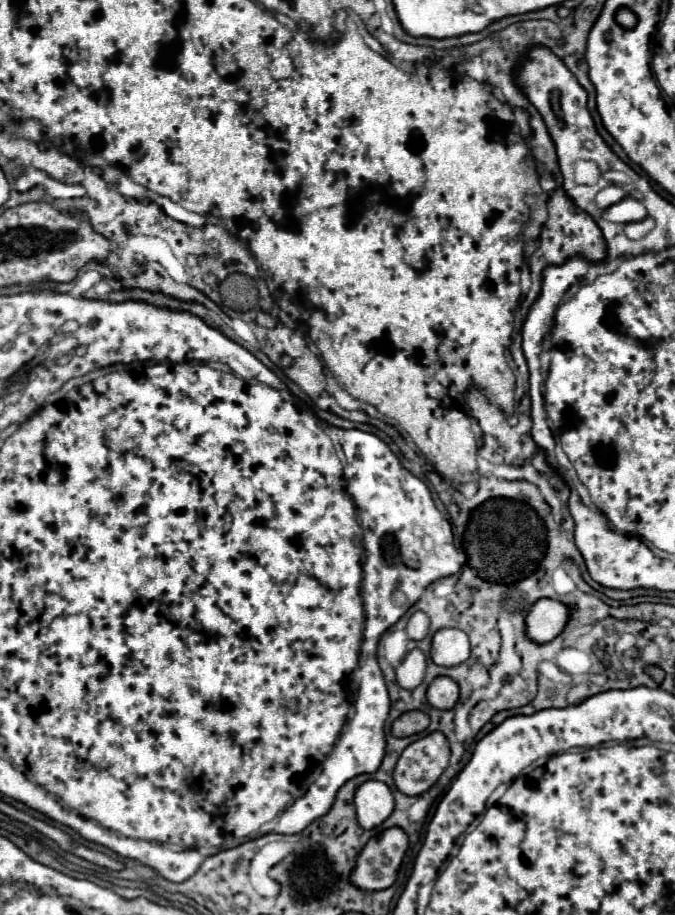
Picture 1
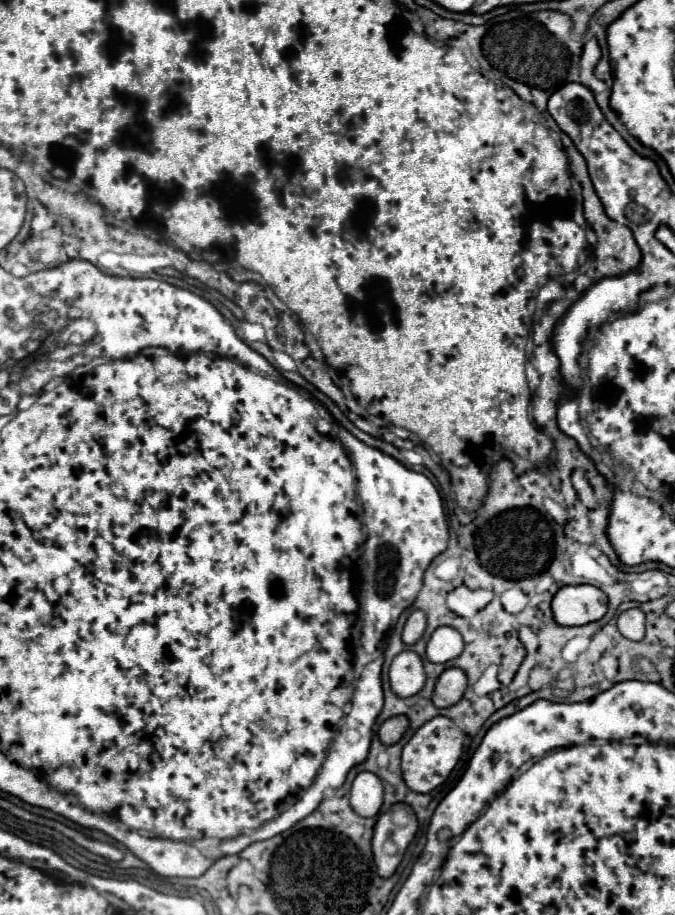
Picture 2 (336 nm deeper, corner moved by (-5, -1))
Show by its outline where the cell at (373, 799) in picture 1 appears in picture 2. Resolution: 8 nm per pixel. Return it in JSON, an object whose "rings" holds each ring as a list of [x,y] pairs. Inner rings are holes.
{"rings":[[[360,772],[354,780],[354,796],[350,794],[350,804],[354,812],[364,818],[374,818],[384,802],[384,784],[372,772]]]}

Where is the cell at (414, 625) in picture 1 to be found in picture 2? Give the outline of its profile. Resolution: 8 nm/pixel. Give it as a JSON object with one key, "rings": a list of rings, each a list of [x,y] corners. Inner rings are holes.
{"rings":[[[414,610],[408,620],[406,620],[406,626],[404,626],[404,632],[402,632],[402,640],[404,644],[414,644],[422,638],[426,630],[426,614],[422,610]]]}

